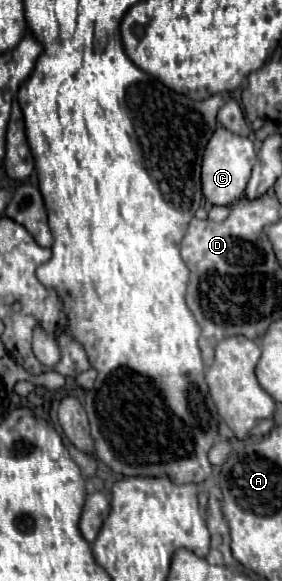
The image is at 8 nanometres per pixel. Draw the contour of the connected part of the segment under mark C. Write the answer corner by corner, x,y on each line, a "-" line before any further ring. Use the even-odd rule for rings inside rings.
218,126
204,150
204,162
202,162
204,198
218,206
230,206
236,200
240,200
244,196
244,190
246,190
254,164
256,164
256,150
254,150
252,140
244,138
244,136
236,136
230,130

